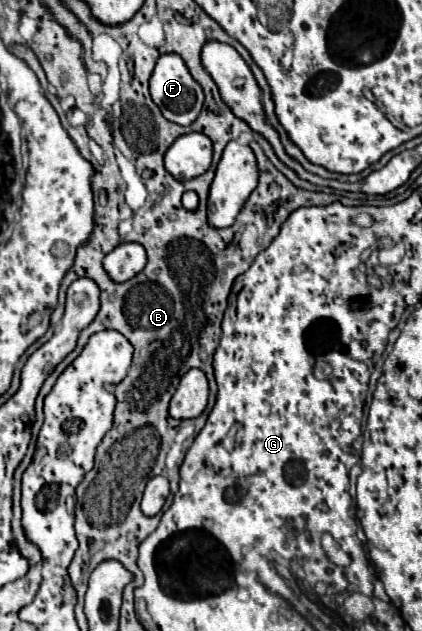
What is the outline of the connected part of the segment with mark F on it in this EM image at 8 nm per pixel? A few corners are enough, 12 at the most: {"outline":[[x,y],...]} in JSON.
{"outline":[[162,54],[150,94],[162,116],[190,126],[204,104],[178,54]]}

